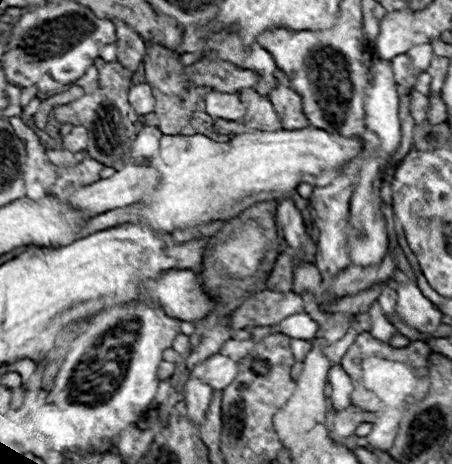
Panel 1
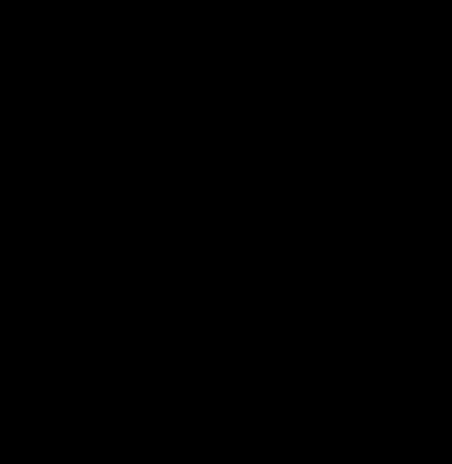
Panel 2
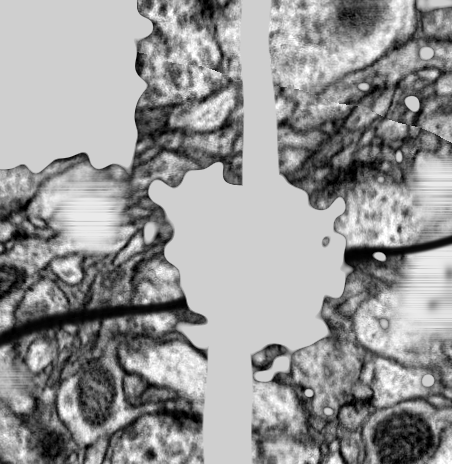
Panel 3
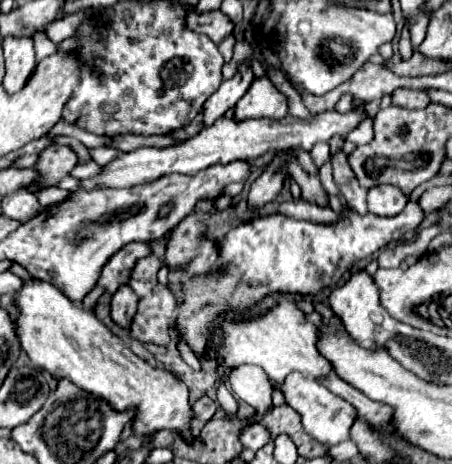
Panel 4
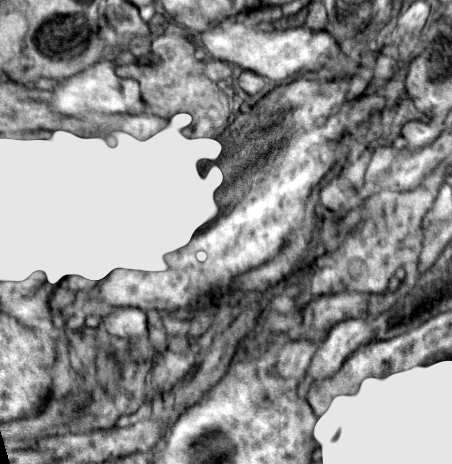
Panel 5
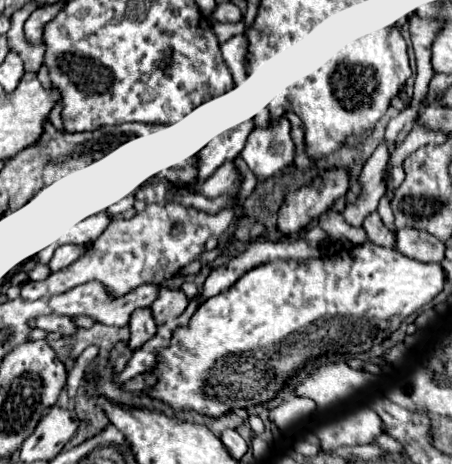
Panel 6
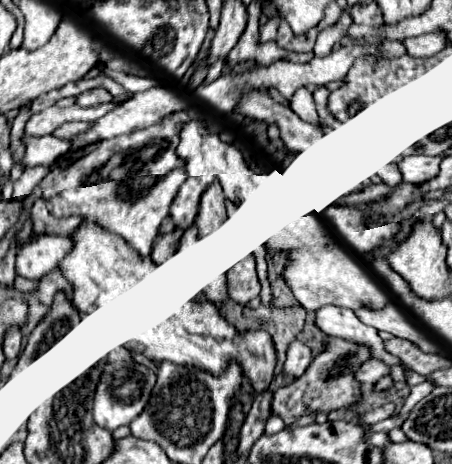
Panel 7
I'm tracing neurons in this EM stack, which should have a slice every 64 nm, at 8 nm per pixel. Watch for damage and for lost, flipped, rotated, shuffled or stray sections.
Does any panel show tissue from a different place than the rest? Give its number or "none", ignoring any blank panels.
none

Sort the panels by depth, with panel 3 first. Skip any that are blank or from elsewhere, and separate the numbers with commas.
3, 5, 6, 4, 7, 1

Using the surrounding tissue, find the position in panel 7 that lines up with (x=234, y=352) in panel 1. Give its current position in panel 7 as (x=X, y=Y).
(x=398, y=173)

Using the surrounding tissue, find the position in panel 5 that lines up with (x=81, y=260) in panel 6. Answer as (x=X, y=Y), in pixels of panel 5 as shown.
(x=427, y=203)

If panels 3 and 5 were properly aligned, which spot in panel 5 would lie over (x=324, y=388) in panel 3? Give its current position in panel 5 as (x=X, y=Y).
(x=176, y=65)

